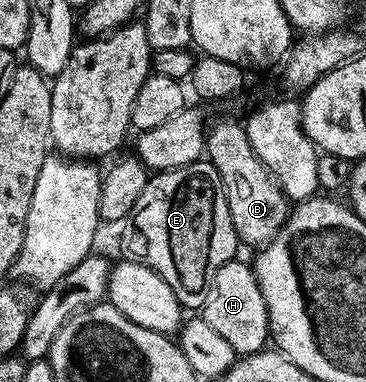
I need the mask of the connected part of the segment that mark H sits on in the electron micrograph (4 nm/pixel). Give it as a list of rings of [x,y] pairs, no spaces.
[[[236,258],[225,262],[225,266],[217,270],[202,306],[201,318],[213,326],[213,330],[217,330],[217,334],[221,334],[221,338],[225,338],[240,357],[252,356],[254,352],[262,352],[268,347],[273,329],[271,316],[267,313],[267,298],[255,276],[254,267],[248,261],[246,264],[242,258]]]

